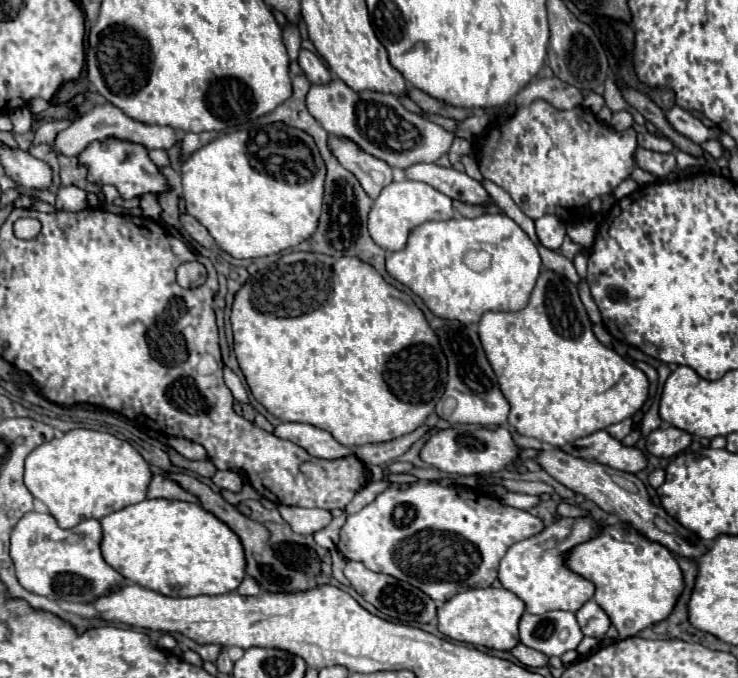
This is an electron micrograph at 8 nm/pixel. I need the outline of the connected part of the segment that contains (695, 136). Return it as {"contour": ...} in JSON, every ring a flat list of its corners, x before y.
{"contour":[[673,106,667,110,667,120,673,124,673,128,691,138,697,144,703,144,707,140,719,138,719,128,717,126,705,126,701,120,697,120,695,116,691,116,687,110,683,110,681,106]]}

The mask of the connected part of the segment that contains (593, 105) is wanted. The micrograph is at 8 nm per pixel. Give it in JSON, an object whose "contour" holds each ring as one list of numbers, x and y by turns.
{"contour":[[589,94,589,96,583,100,583,106,585,106,587,110,591,110,593,114,597,114,597,112,605,106,605,100,603,100,603,96,599,96,599,94]]}

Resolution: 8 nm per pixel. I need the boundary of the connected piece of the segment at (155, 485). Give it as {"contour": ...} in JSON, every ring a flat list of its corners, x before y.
{"contour":[[163,472,155,474,151,484,149,484,149,492,147,498,167,498,167,500,185,500,185,502,199,502,199,498,191,492,187,492,183,486,179,486,175,480,171,480,169,476,165,476]]}

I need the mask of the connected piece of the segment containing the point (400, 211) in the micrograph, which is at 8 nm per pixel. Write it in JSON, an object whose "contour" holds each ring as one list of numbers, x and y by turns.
{"contour":[[415,180,391,182,387,188,383,188,379,198,373,202,369,214,369,232,375,244,379,244,383,250,395,252,407,246,411,230,415,230,417,226,429,220,451,220,453,212,455,210,451,198,425,182,415,182]]}

